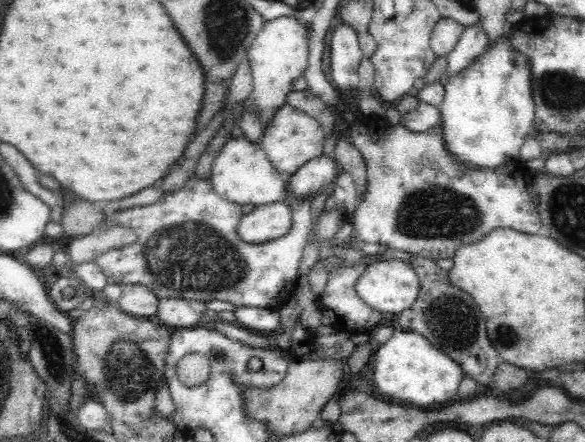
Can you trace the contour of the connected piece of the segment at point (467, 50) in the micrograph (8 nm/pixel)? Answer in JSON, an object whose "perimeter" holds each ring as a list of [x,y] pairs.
{"perimeter":[[[480,21],[473,26],[465,26],[456,47],[446,56],[448,66],[446,73],[449,77],[456,75],[473,61],[485,50],[488,36],[486,30],[480,25]]]}

